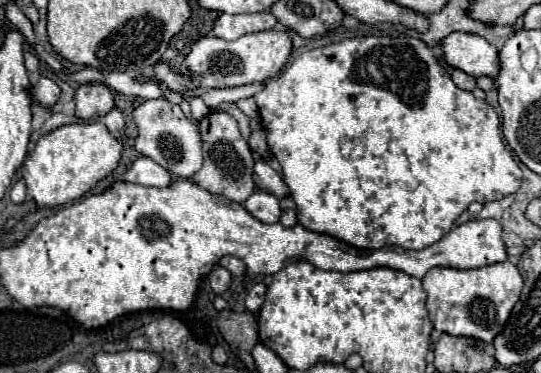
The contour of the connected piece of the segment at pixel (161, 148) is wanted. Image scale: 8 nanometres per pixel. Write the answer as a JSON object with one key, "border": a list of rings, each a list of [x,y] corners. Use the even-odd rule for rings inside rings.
{"border":[[[146,100],[134,110],[134,122],[138,126],[138,154],[152,158],[178,178],[192,178],[202,168],[202,140],[198,126],[184,116],[178,104],[168,100]]]}

